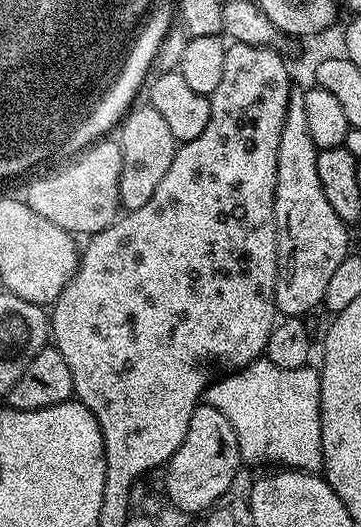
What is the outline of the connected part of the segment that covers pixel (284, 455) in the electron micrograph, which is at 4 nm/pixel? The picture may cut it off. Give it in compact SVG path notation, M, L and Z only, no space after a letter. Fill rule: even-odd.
M260 358L247 364L238 370L228 371L227 376L223 376L220 380L212 379L205 391L203 391L202 399L209 406L213 406L217 410L221 410L221 414L225 414L225 418L229 418L229 426L233 426L233 434L237 434L237 446L239 447L239 459L251 464L271 464L267 466L282 466L287 470L296 472L314 472L318 473L323 466L323 451L321 450L321 382L319 381L319 372L311 369L311 366L301 368L286 368L285 366L277 366L273 362L269 362L265 358Z

